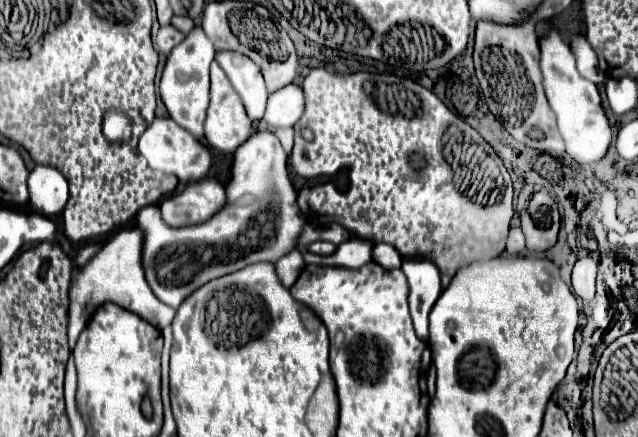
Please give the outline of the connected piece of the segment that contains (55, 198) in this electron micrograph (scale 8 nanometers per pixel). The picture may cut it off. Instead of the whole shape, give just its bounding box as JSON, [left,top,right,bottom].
[29,165,69,217]

